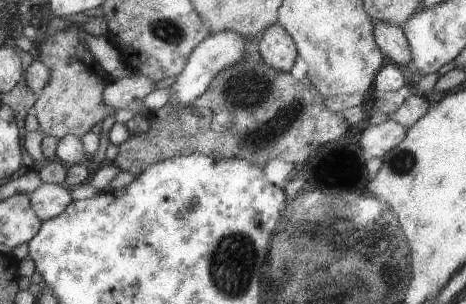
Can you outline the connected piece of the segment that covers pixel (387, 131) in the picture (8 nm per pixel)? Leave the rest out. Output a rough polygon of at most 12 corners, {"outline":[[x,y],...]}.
{"outline":[[391,119],[369,125],[359,138],[365,160],[397,146],[407,129]]}

